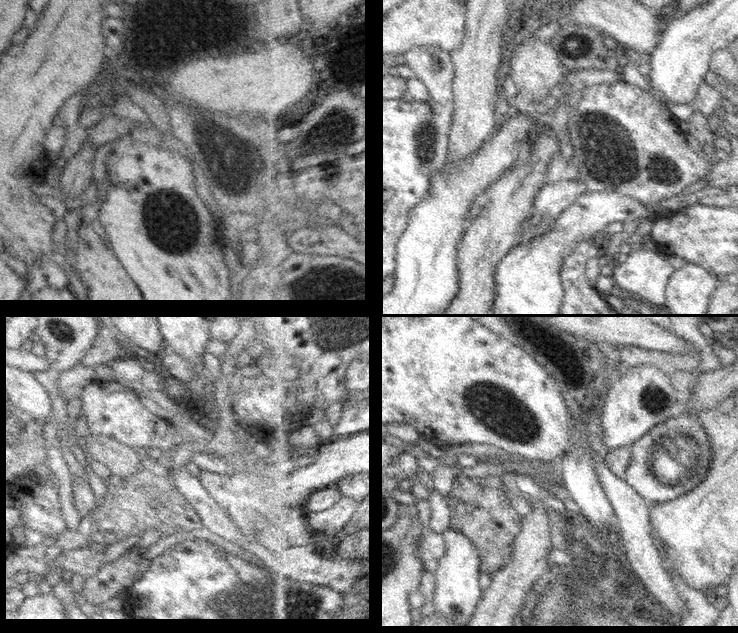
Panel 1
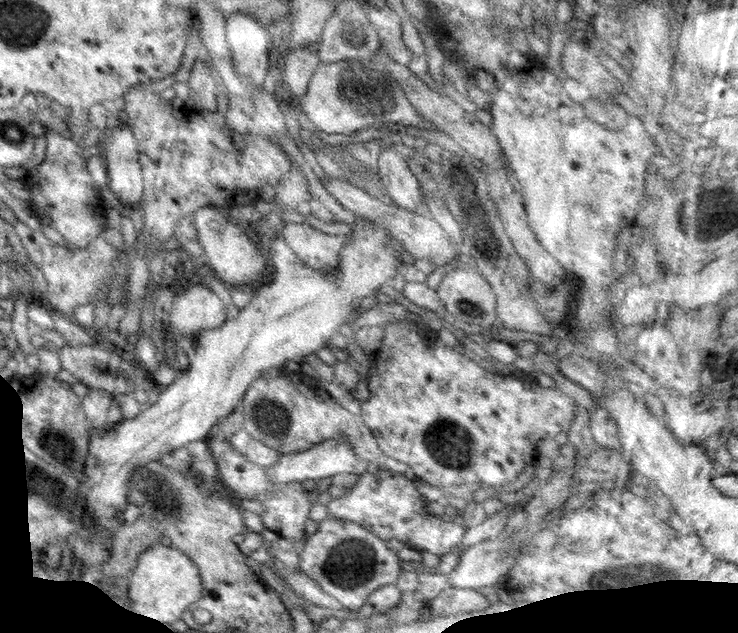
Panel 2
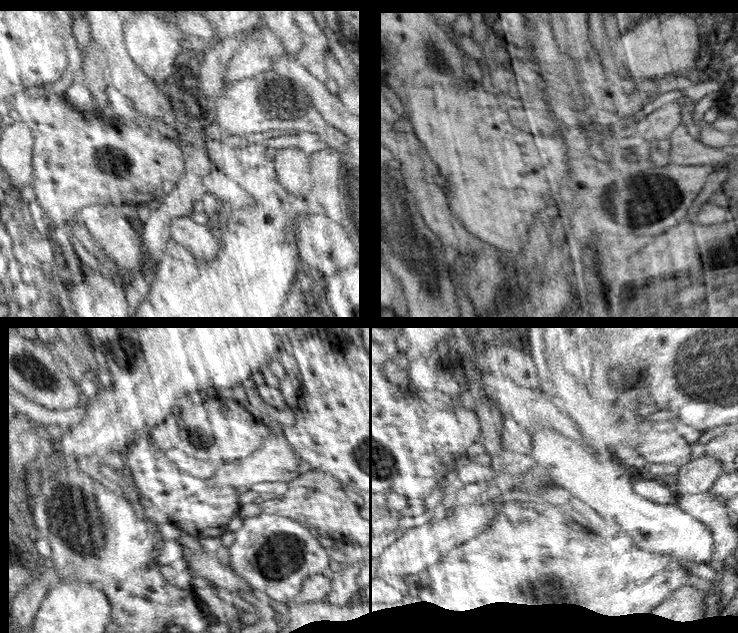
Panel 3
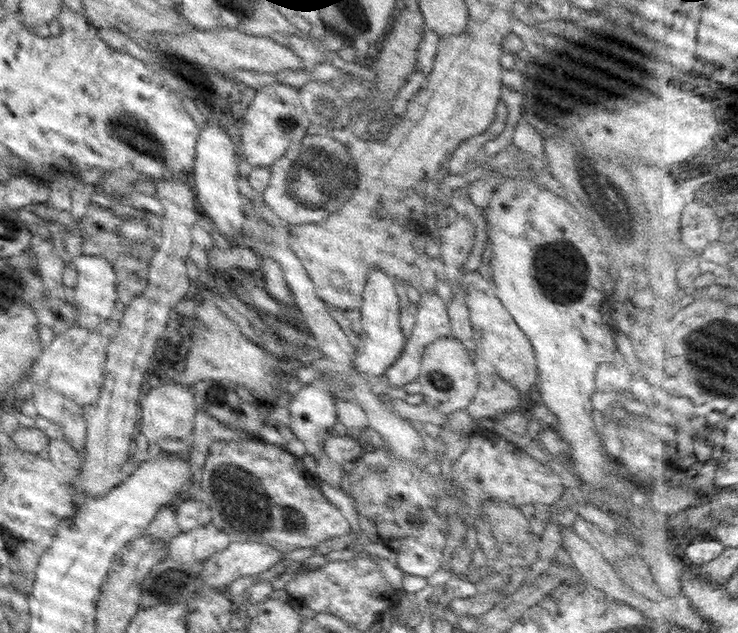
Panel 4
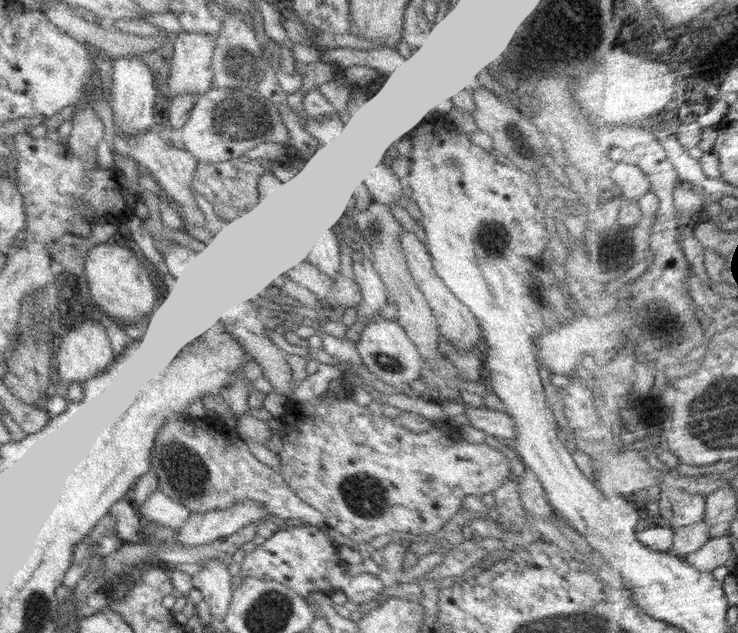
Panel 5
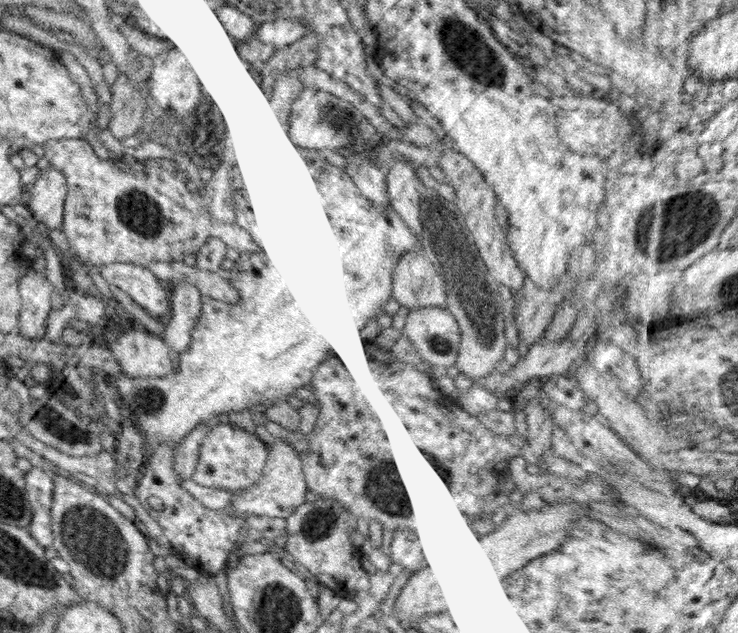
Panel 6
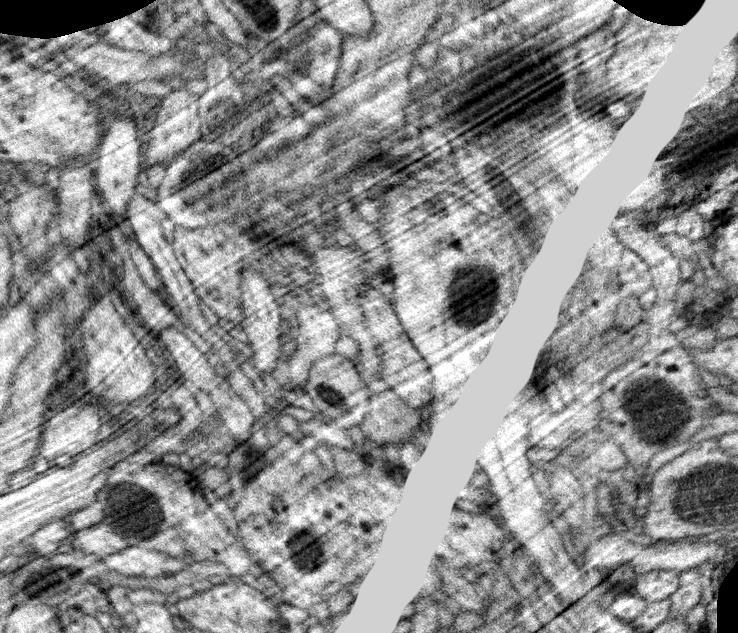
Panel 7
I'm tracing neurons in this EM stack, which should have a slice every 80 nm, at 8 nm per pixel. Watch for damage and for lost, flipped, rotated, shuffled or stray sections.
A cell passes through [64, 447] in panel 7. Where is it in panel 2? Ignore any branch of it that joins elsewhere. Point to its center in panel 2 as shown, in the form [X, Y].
[196, 309]

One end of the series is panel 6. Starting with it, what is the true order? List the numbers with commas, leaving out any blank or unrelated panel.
6, 3, 2, 5, 7, 4, 1

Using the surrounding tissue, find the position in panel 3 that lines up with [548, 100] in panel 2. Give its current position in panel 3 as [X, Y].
[476, 112]

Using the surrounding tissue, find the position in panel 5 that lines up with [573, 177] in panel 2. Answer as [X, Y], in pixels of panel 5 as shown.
[476, 217]

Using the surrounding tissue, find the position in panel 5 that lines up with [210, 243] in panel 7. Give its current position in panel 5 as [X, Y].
[237, 173]

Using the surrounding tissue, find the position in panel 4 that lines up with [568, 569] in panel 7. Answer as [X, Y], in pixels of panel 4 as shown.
[635, 514]

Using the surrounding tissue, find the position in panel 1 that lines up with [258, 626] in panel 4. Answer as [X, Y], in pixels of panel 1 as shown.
[625, 272]

